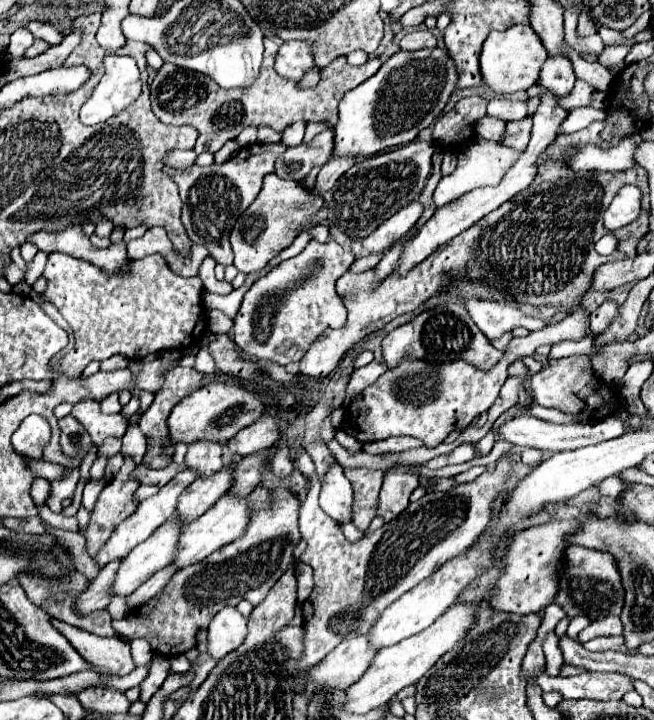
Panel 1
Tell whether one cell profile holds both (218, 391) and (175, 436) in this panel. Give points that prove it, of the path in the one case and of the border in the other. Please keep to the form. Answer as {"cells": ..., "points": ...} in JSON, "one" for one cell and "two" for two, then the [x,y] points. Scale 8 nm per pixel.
{"cells":"one","points":[[173,432]]}

